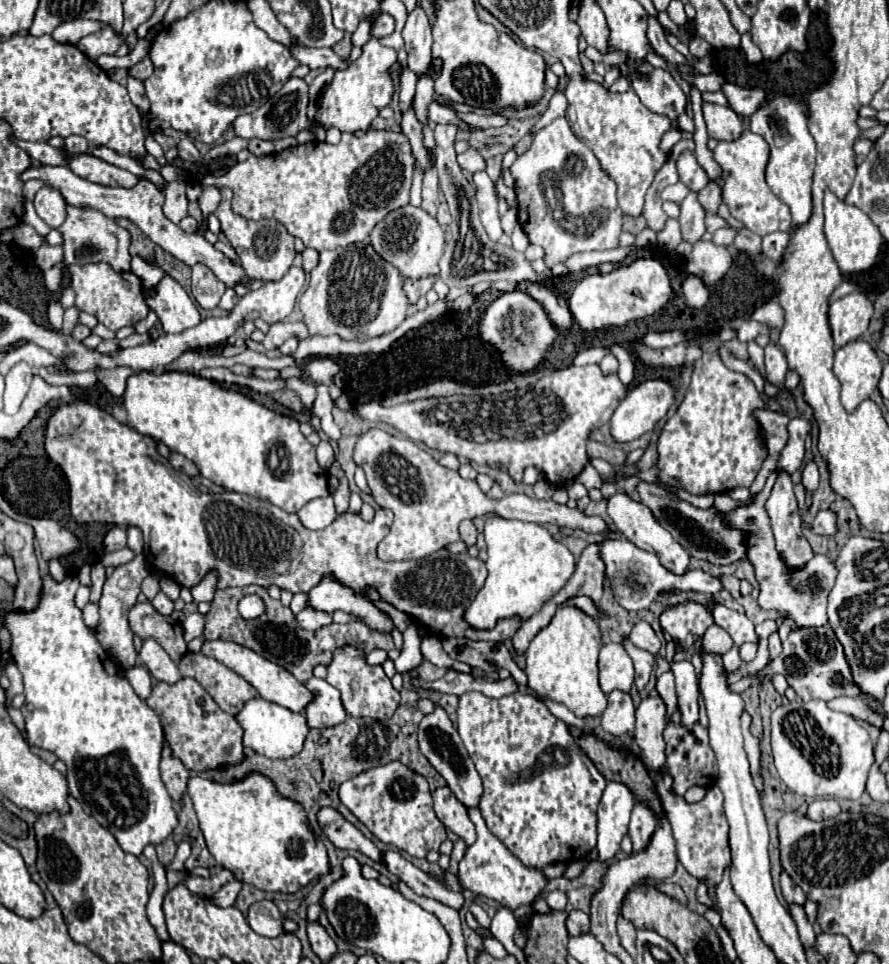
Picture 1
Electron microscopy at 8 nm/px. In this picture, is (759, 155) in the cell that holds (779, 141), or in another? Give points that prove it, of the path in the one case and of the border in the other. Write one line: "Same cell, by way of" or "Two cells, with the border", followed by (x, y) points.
Two cells, with the border (747, 128), (763, 136), (769, 143), (770, 158), (766, 167), (766, 181), (771, 192), (783, 204), (789, 207), (792, 216), (792, 228)

